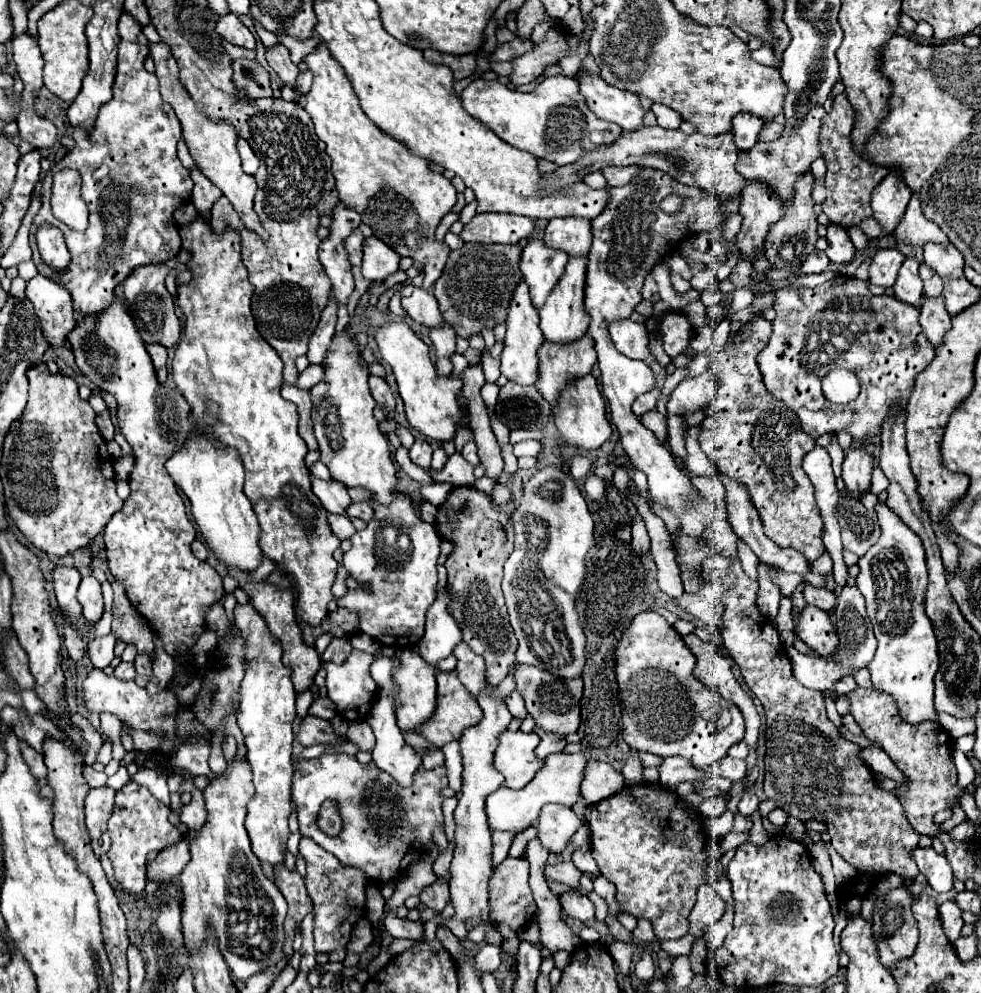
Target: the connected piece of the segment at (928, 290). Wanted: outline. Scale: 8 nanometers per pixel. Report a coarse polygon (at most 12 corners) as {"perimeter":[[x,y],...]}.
{"perimeter":[[924,263],[920,277],[924,281],[922,297],[940,297],[942,279]]}

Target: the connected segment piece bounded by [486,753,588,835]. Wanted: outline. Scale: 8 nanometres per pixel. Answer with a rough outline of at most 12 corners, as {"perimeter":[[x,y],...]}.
{"perimeter":[[554,753],[518,791],[486,799],[490,831],[518,835],[544,805],[572,807],[588,757]]}

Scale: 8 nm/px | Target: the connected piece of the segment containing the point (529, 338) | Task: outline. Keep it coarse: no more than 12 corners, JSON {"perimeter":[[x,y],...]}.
{"perimeter":[[528,285],[514,289],[500,371],[518,385],[538,379],[544,343]]}

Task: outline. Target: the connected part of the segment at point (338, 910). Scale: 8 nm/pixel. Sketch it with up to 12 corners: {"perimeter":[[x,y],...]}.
{"perimeter":[[300,839],[318,953],[346,949],[366,913],[360,869]]}

